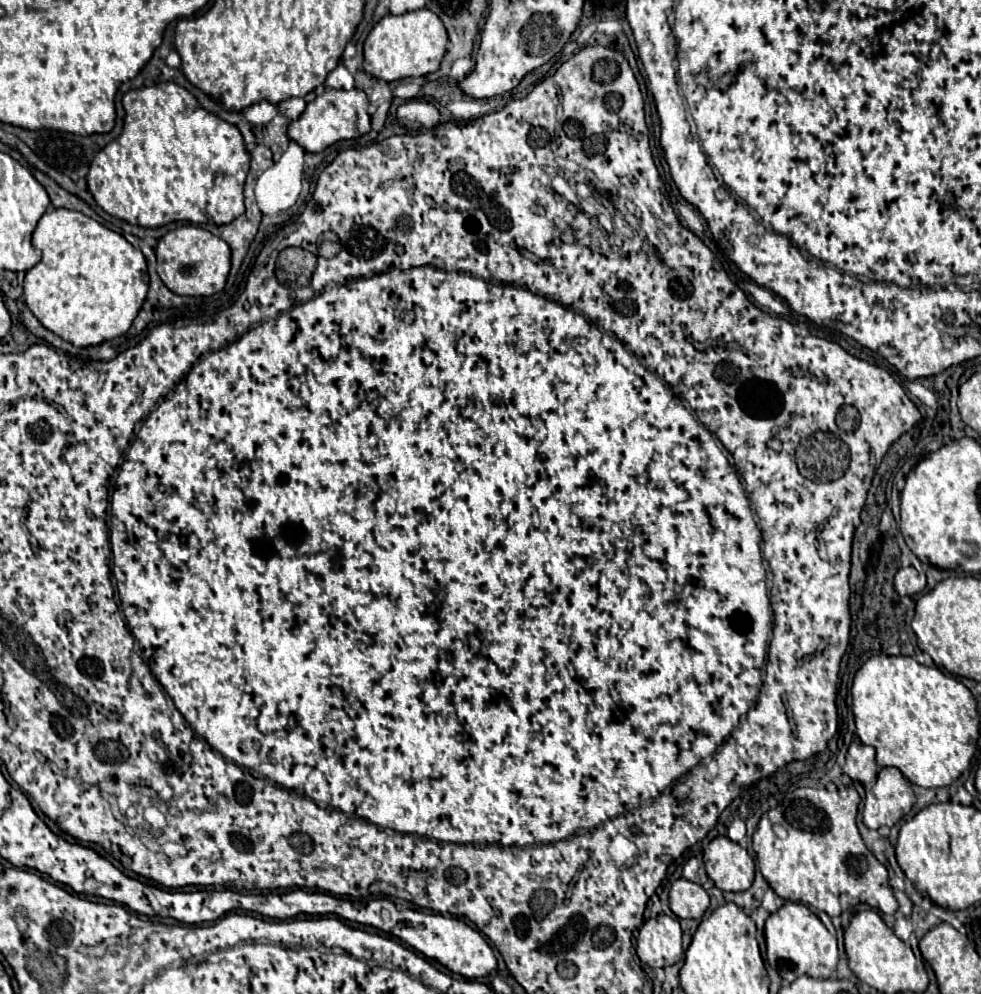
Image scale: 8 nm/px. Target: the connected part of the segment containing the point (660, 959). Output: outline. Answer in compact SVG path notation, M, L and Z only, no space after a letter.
M664 914L646 920L636 938L636 954L650 968L666 968L680 962L684 950L678 920Z

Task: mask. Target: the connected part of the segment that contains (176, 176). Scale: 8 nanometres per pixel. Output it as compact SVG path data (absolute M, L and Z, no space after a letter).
M160 82L160 84L154 84L150 88L138 88L138 90L128 90L122 98L124 102L124 110L126 110L126 118L124 118L124 128L122 128L122 134L110 142L108 146L104 146L90 162L90 170L88 170L88 190L90 194L94 196L96 204L100 204L108 214L116 216L116 218L122 218L126 220L128 224L138 224L138 226L144 226L144 228L158 228L158 226L164 226L168 222L176 222L176 220L182 220L182 222L192 222L192 224L206 224L206 222L214 222L216 226L224 226L224 224L230 224L234 218L238 218L242 212L244 212L244 178L248 174L248 166L250 166L250 154L246 152L246 146L244 146L244 140L242 140L242 134L240 130L234 126L234 124L228 124L224 122L222 118L206 112L198 100L182 86L174 84L174 82Z

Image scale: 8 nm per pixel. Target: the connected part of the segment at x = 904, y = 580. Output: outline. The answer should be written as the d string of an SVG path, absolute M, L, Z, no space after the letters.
M912 566L900 568L894 576L894 588L900 596L914 596L926 588L926 576Z

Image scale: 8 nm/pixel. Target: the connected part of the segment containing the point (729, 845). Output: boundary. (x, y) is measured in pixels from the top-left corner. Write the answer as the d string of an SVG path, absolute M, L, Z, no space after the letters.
M718 836L706 846L704 864L716 888L724 892L742 892L754 882L752 856L726 836Z

